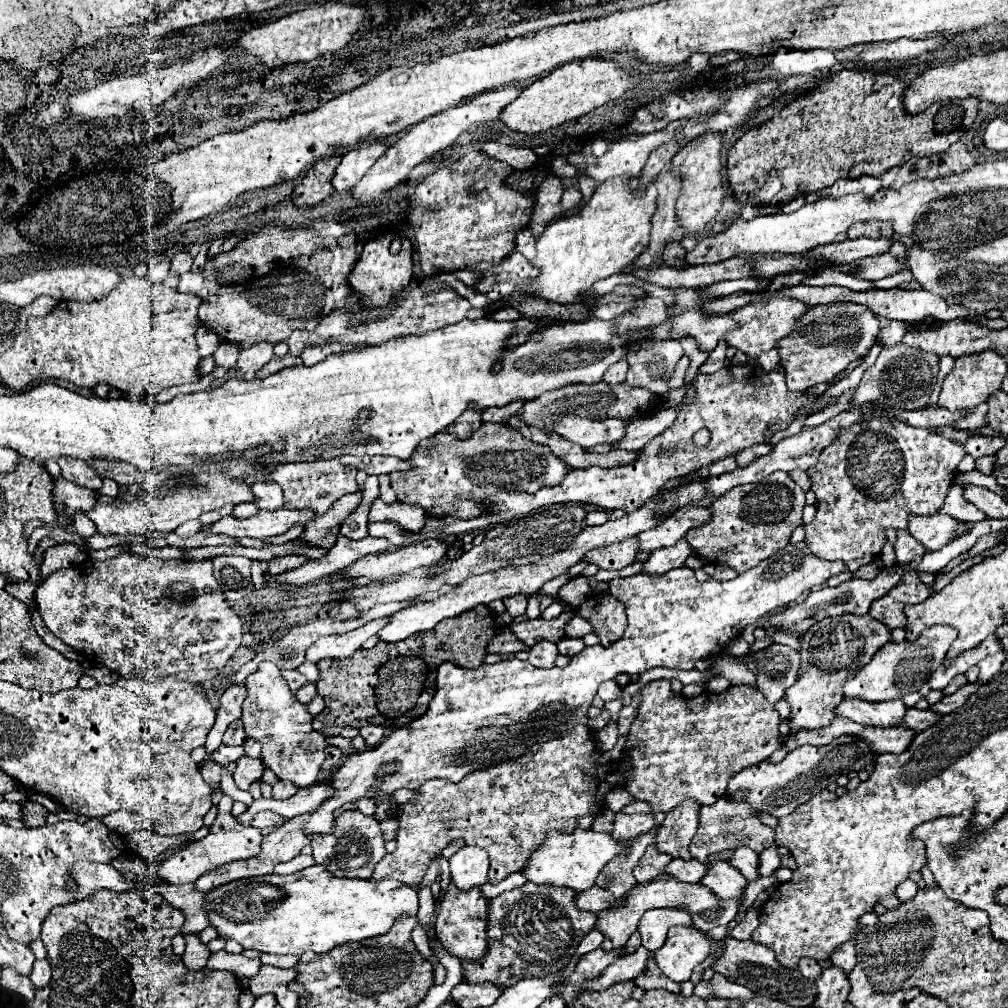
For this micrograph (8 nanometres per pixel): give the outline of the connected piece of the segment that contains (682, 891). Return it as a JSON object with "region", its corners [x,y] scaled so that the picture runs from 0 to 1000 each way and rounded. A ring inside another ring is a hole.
{"region":[[[652,873],[652,875],[640,877],[640,879],[626,881],[618,901],[614,901],[612,905],[606,905],[606,903],[598,905],[594,909],[590,921],[606,931],[608,940],[616,940],[622,937],[624,929],[632,923],[636,909],[646,901],[680,901],[688,909],[688,921],[703,925],[709,919],[721,919],[731,909],[735,897],[737,897],[737,889],[735,889],[735,893],[711,893],[711,889],[707,889],[707,885],[703,885],[703,881],[699,881],[697,877],[682,877],[682,875],[672,875],[672,873]]]}

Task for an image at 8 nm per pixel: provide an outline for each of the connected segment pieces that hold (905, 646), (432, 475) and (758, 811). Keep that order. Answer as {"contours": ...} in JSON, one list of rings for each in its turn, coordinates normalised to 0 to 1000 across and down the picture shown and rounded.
{"contours":[[[[924,621],[914,627],[912,635],[908,637],[882,637],[878,639],[866,655],[856,661],[846,675],[842,675],[836,683],[840,692],[854,692],[860,696],[878,696],[878,694],[890,694],[896,692],[902,687],[910,687],[924,669],[934,661],[941,641],[949,633],[949,625],[945,621]]],[[[477,421],[465,437],[455,437],[443,429],[428,433],[410,448],[406,468],[388,468],[386,472],[396,498],[416,500],[430,514],[447,510],[465,516],[479,508],[473,496],[495,486],[533,488],[539,482],[555,480],[563,466],[543,442],[521,437],[505,421]]],[[[834,730],[820,740],[795,740],[783,746],[775,756],[755,756],[727,770],[719,792],[743,796],[749,810],[765,808],[769,812],[775,812],[787,806],[787,802],[795,800],[797,796],[803,796],[807,788],[818,784],[834,768],[856,764],[860,756],[868,756],[868,750],[862,748],[862,738],[846,730]]]]}

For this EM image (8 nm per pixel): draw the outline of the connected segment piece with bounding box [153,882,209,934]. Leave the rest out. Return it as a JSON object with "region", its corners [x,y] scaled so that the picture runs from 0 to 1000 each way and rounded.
{"region":[[[154,877],[154,885],[158,885],[170,899],[178,901],[184,907],[184,917],[180,927],[197,927],[201,921],[207,919],[205,905],[201,902],[201,887],[193,883],[191,877]]]}

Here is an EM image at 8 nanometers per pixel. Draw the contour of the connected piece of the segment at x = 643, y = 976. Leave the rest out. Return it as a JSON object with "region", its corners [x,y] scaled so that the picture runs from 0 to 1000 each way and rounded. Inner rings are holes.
{"region":[[[648,946],[642,950],[640,962],[638,962],[628,974],[630,974],[634,980],[638,980],[638,982],[660,980],[660,982],[666,982],[666,984],[676,984],[676,976],[664,972],[664,970],[652,960],[652,954],[648,952]]]}

